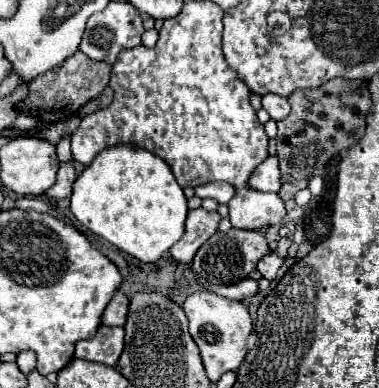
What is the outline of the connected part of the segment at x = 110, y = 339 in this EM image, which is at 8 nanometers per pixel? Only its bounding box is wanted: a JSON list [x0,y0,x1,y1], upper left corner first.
[76,326,124,366]

